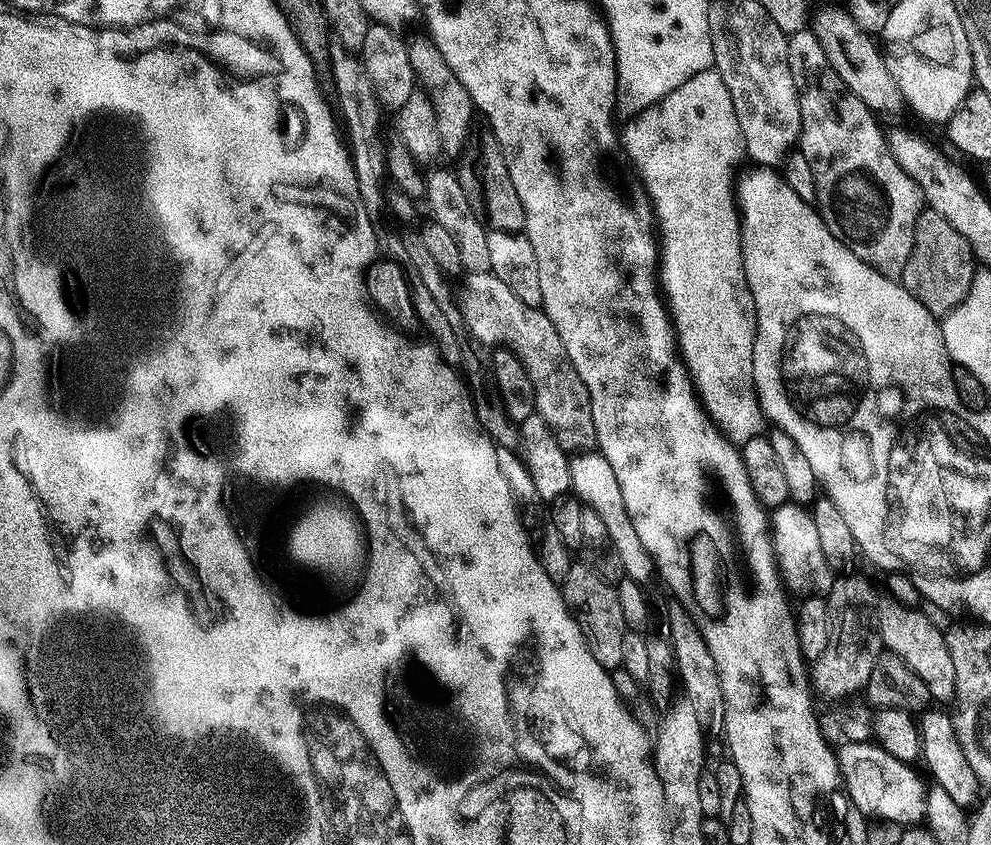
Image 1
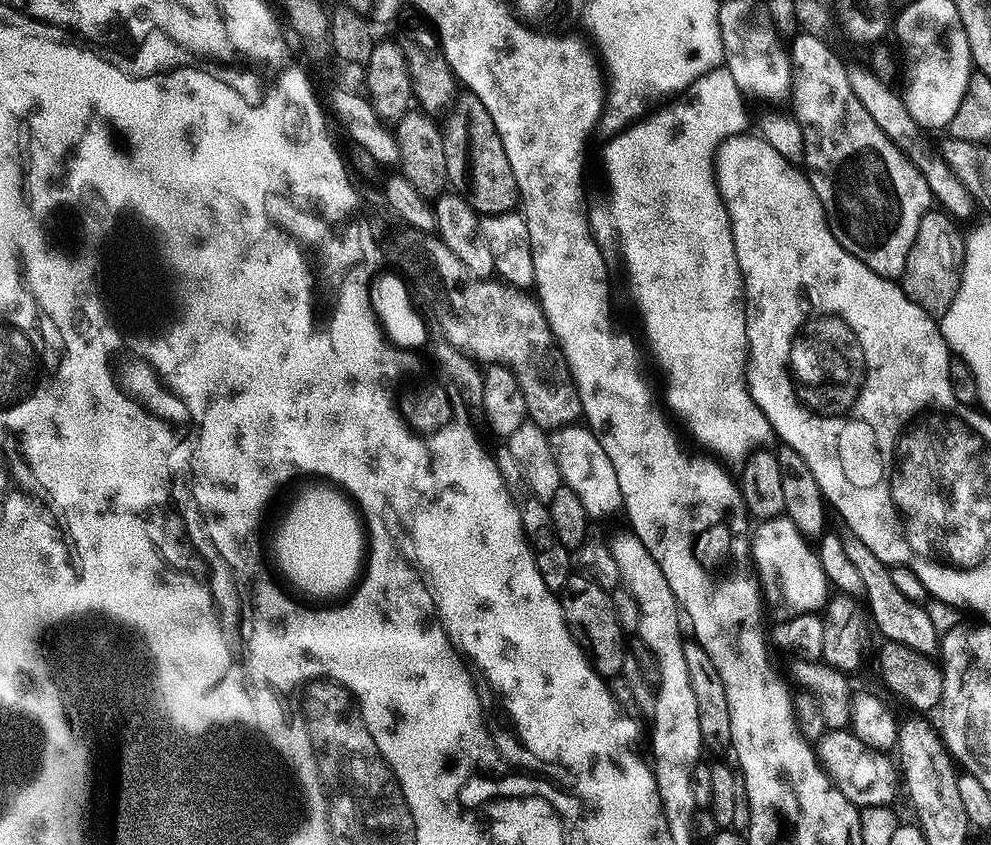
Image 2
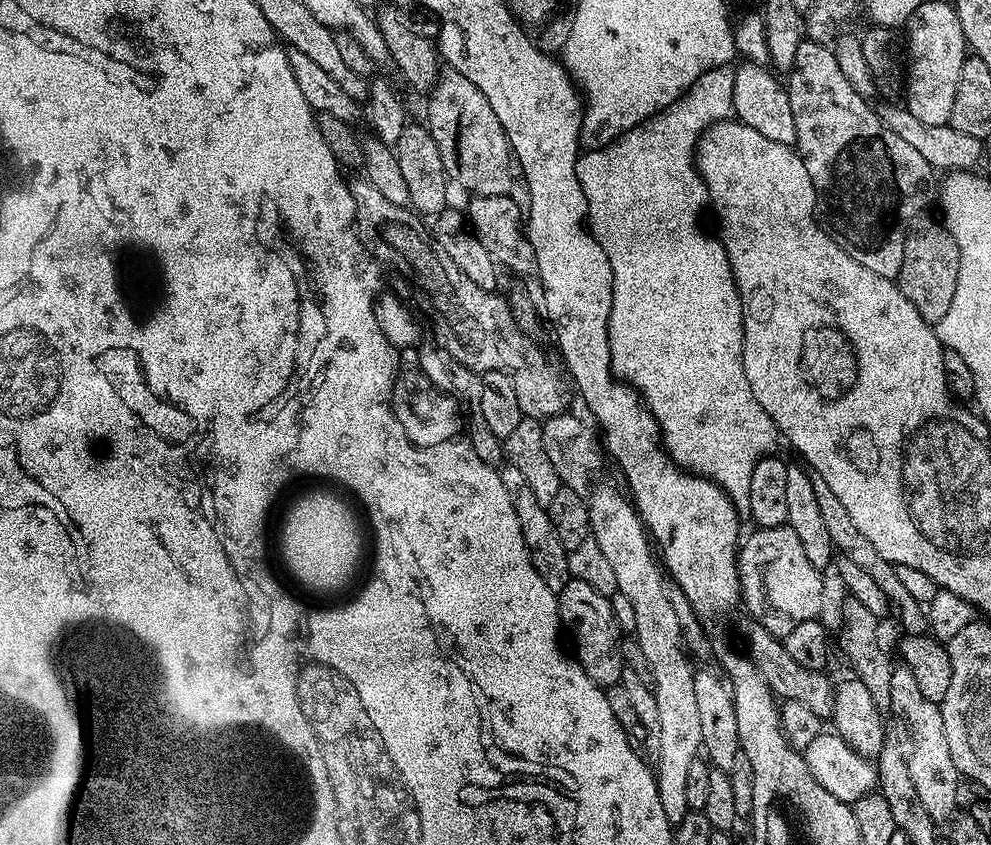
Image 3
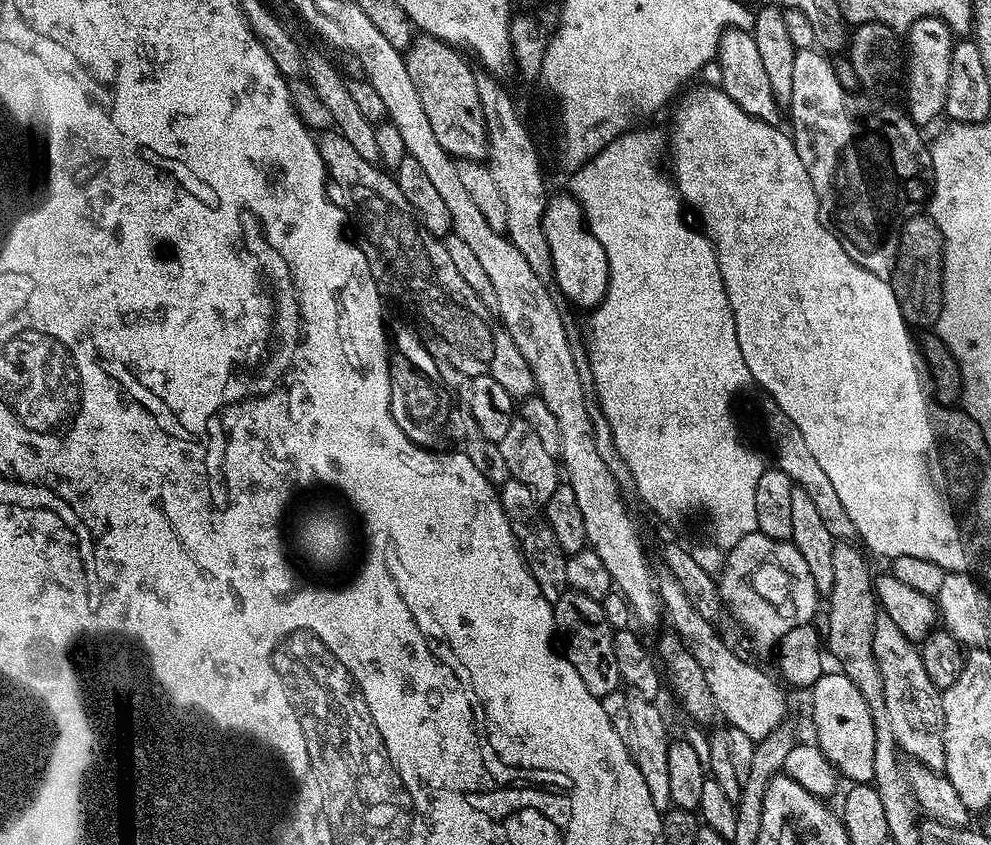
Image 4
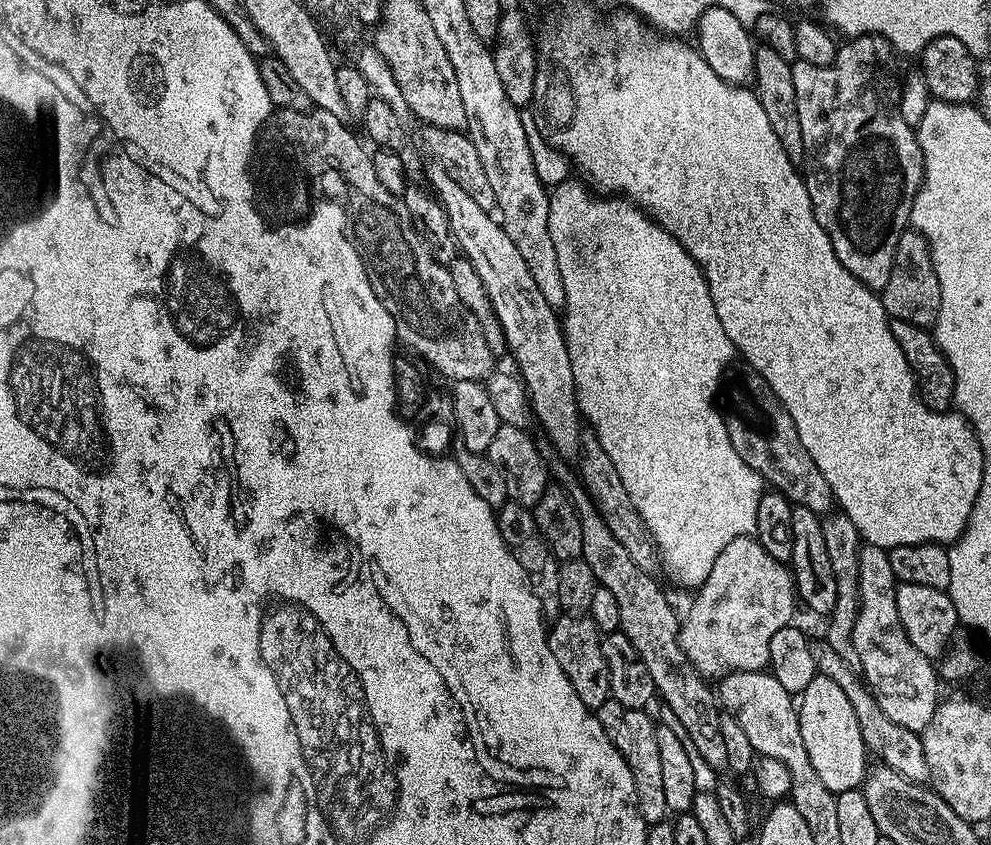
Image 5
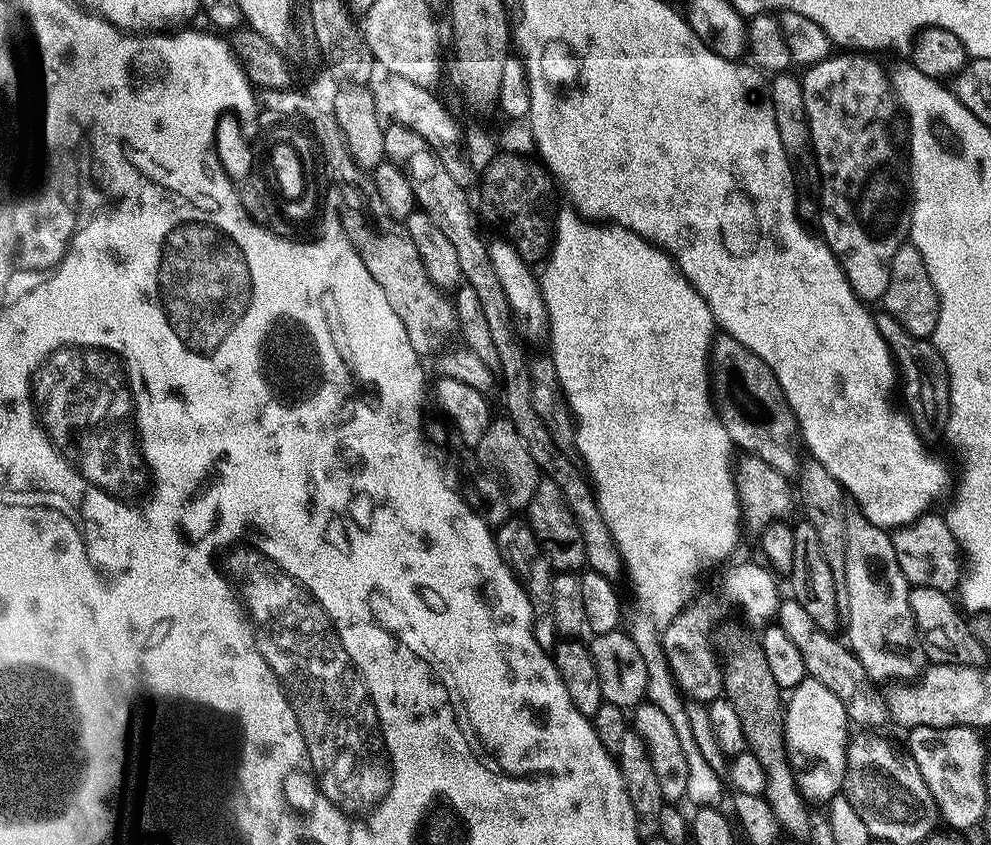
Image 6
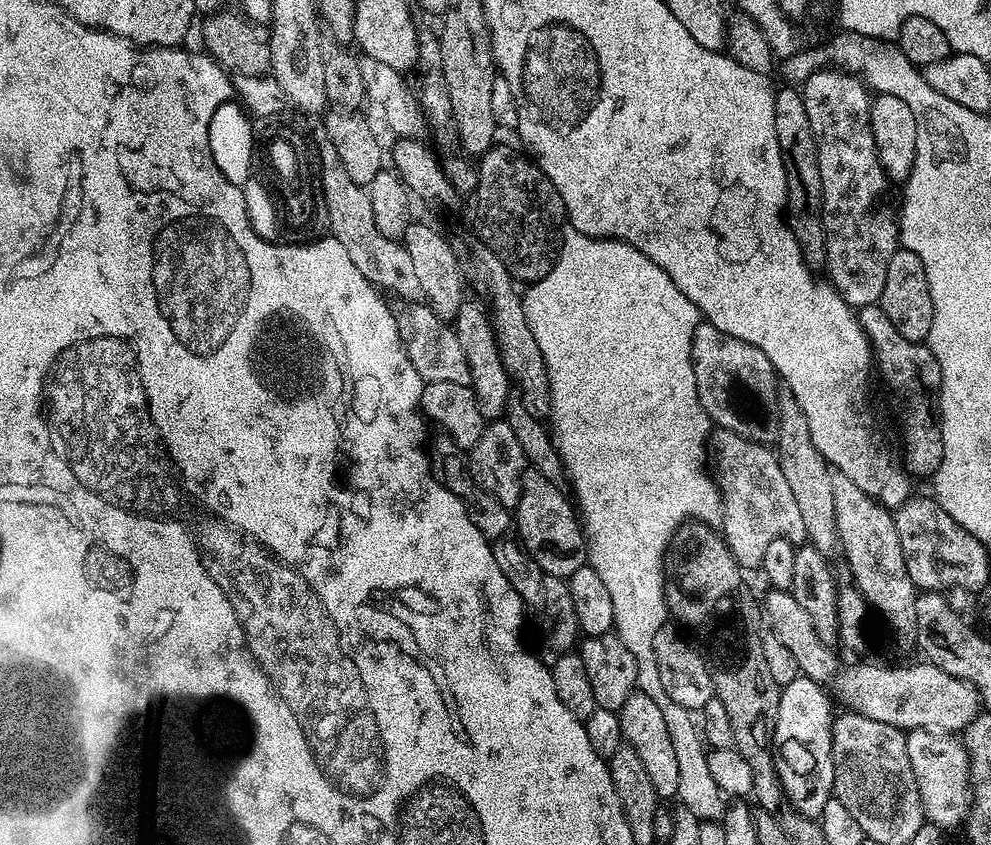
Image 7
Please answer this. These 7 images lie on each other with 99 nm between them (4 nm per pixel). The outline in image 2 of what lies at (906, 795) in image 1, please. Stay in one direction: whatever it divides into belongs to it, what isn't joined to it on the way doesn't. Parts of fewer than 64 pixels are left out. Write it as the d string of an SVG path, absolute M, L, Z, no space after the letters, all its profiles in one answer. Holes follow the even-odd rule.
M850 730L825 732L818 741L818 755L820 764L823 765L824 771L828 773L832 783L836 785L838 790L842 790L842 794L846 794L848 801L856 805L857 808L869 808L870 806L882 808L893 803L892 799L896 796L896 788L898 792L897 765L893 761L891 764L885 753L878 752L875 748L863 744Z

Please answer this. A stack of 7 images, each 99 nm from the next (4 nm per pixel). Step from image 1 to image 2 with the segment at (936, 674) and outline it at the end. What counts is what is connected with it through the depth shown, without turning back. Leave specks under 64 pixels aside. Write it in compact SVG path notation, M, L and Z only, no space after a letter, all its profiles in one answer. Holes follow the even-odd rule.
M852 538L847 541L846 558L850 558L854 570L858 570L858 578L862 578L864 587L862 596L866 601L875 631L879 635L881 632L885 641L893 640L922 656L931 657L938 648L938 634L930 622L927 607L924 604L915 604L913 600L908 600L906 594L902 594L902 590L898 590L898 586L894 586L894 578L889 565L881 562L861 540Z

